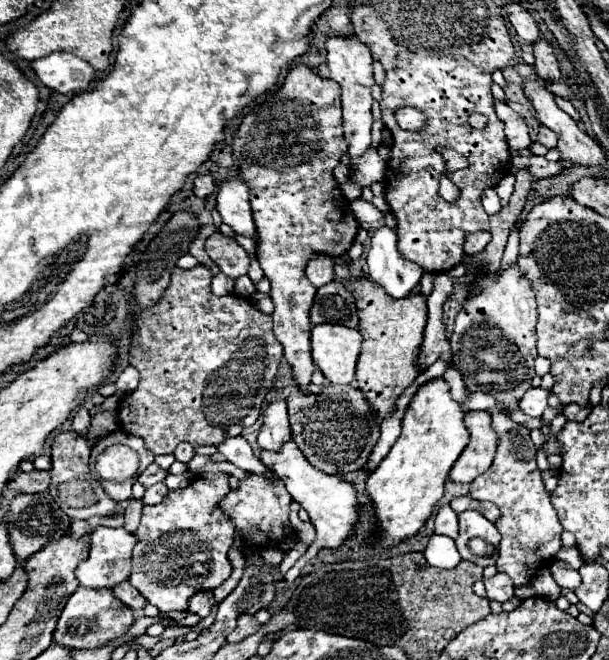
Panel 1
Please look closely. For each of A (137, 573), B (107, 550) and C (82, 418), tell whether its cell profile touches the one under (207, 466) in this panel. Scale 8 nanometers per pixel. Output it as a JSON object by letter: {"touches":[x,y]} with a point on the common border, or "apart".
{"A":{"touches":[211,473]},"B":"apart","C":"apart"}

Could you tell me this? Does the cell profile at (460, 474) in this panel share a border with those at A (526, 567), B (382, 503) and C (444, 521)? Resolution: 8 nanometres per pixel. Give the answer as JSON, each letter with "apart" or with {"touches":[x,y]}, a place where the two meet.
{"A":{"touches":[497,440]},"B":{"touches":[464,446]},"C":"apart"}

